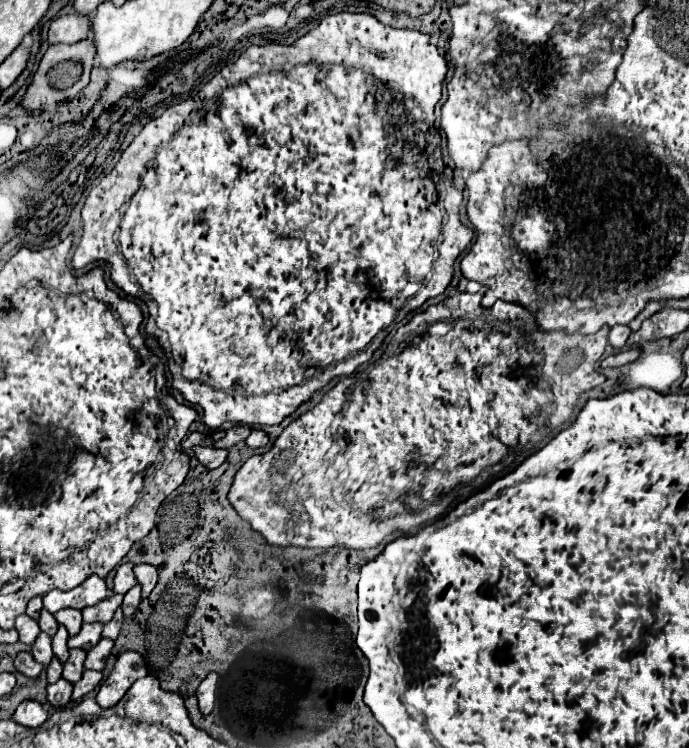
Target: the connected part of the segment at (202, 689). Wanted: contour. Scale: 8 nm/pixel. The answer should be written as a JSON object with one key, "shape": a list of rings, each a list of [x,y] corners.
{"shape":[[[210,672],[198,686],[196,690],[196,698],[198,698],[198,708],[200,712],[206,716],[212,712],[214,702],[216,702],[216,682],[218,682],[218,674]]]}

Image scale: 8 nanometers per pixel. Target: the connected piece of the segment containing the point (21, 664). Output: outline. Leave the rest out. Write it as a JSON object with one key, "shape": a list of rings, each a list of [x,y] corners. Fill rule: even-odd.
{"shape":[[[20,652],[20,654],[16,656],[14,668],[16,668],[20,674],[28,676],[28,678],[36,678],[36,676],[44,670],[44,666],[38,664],[38,662],[32,658],[32,654],[28,654],[28,652]]]}

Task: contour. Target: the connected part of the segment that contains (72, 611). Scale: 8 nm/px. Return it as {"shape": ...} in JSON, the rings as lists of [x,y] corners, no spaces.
{"shape":[[[64,608],[64,610],[56,612],[54,618],[56,618],[58,624],[66,626],[66,630],[68,630],[70,636],[74,636],[74,634],[80,632],[80,626],[82,626],[82,614],[80,614],[80,610],[76,610],[76,608]]]}

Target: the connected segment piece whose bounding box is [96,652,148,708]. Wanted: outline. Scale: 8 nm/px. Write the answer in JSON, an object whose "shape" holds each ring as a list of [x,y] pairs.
{"shape":[[[124,652],[112,672],[108,674],[106,680],[100,682],[100,690],[96,694],[96,702],[100,708],[112,708],[118,704],[118,700],[128,692],[128,688],[138,680],[148,674],[148,666],[144,658],[138,652]]]}

